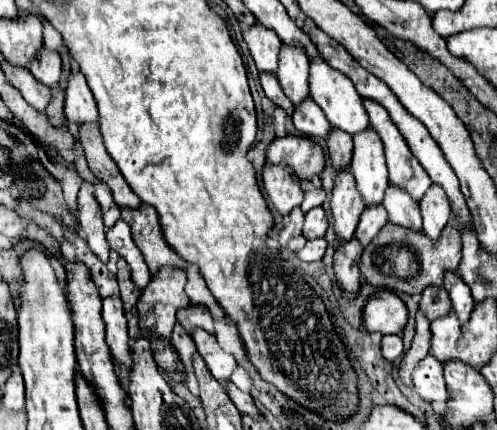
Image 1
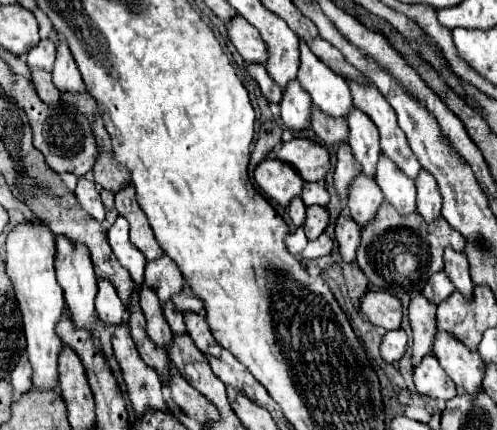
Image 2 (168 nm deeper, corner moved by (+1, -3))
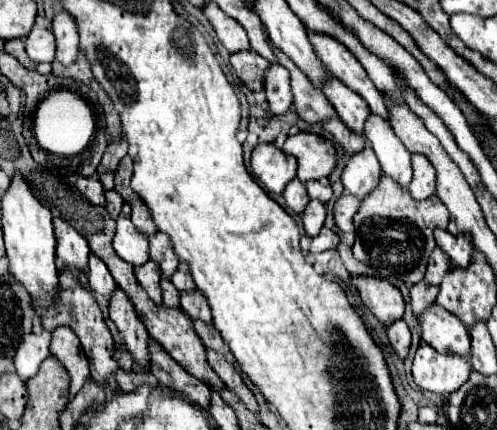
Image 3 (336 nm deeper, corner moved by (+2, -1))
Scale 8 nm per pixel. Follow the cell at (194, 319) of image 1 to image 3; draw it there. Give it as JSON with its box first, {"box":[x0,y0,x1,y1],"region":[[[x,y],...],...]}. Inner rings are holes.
{"box":[170,263,194,291],"region":[[[180,263],[178,271],[172,275],[170,281],[176,285],[178,291],[194,291],[194,281],[192,281],[192,275],[190,275],[186,263]]]}

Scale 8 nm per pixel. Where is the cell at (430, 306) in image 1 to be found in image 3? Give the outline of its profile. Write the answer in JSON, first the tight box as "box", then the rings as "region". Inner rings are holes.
{"box":[424,247,452,285],"region":[[[436,247],[436,251],[430,255],[424,281],[426,281],[426,283],[432,283],[432,285],[440,285],[440,281],[444,279],[444,275],[446,275],[450,269],[452,269],[452,265],[448,263],[448,257]]]}

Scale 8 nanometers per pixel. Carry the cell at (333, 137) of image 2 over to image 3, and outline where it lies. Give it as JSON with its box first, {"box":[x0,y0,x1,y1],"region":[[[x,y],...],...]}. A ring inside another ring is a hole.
{"box":[274,47,338,125],"region":[[[274,47],[274,53],[280,59],[280,65],[284,65],[290,71],[294,107],[296,107],[296,113],[300,115],[300,119],[314,125],[314,123],[322,123],[322,121],[338,117],[332,103],[328,103],[328,99],[312,87],[312,83],[306,79],[306,75],[280,49]]]}

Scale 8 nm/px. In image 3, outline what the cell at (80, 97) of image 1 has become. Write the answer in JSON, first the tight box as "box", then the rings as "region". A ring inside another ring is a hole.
{"box":[52,11,78,65],"region":[[[62,11],[52,19],[52,29],[56,35],[56,61],[62,65],[72,65],[78,57],[78,29],[74,19]]]}

